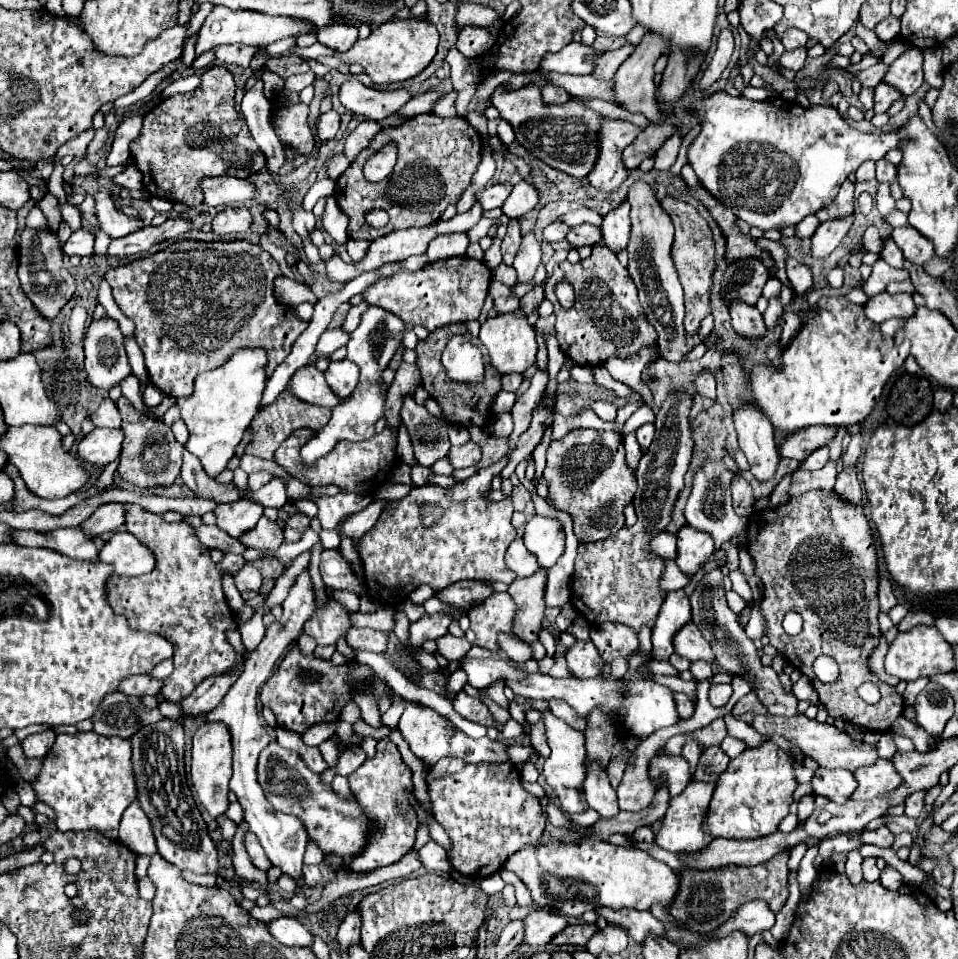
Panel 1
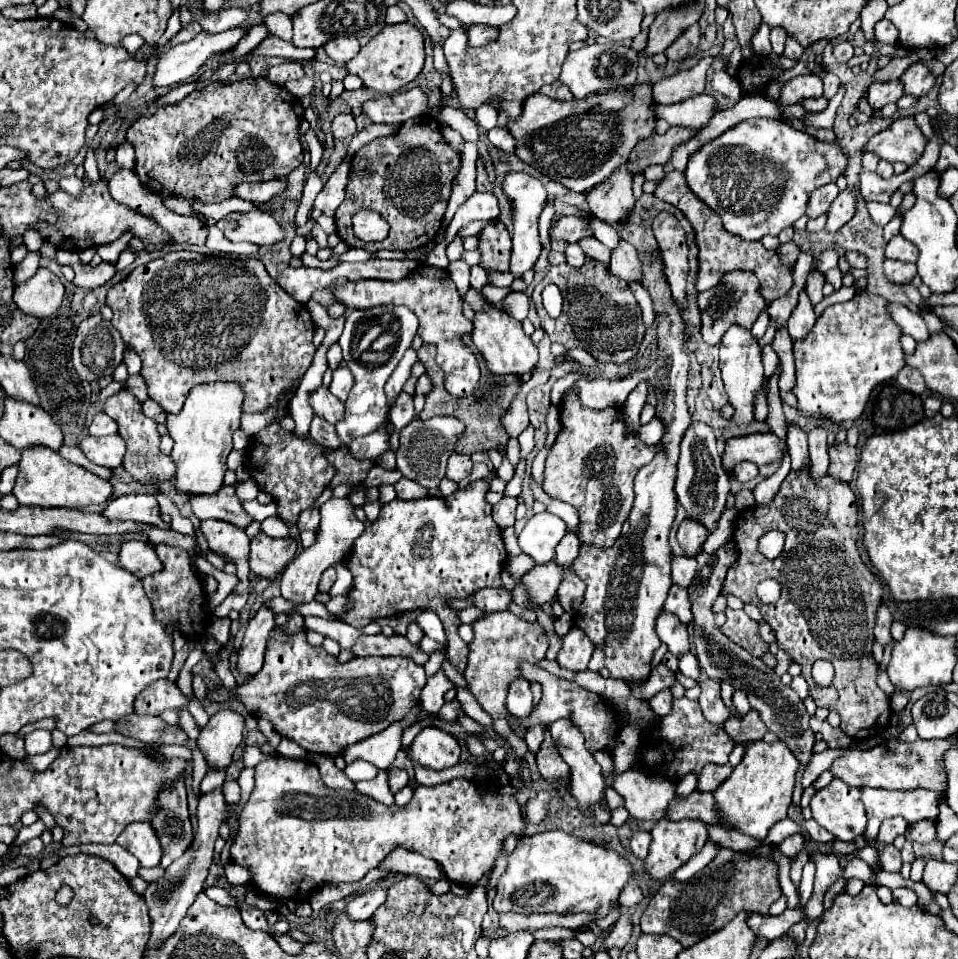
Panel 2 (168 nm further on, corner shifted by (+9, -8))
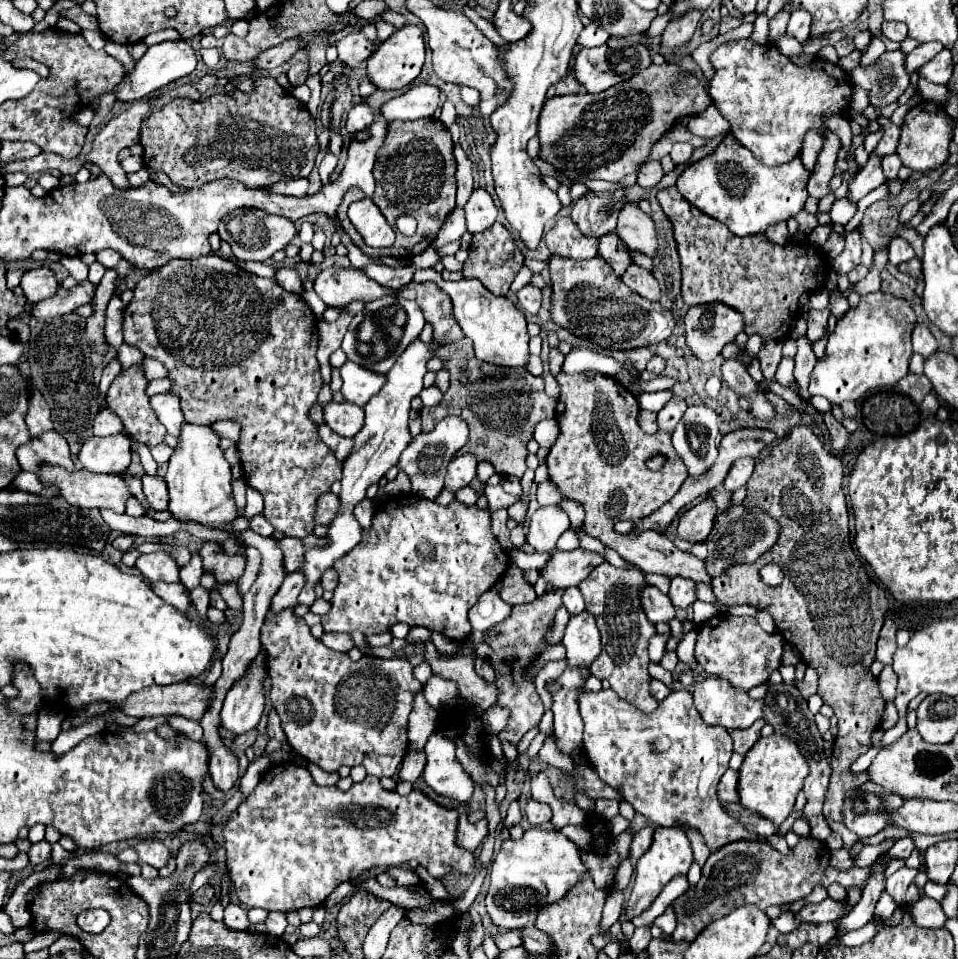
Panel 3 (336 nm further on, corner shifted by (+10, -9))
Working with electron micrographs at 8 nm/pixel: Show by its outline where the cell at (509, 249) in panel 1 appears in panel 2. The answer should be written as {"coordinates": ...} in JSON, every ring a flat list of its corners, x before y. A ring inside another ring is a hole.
{"coordinates":[[494,220,482,228,478,234,478,250,480,250,480,266,484,270,508,272,510,268,510,252,512,240,506,226,500,220]]}

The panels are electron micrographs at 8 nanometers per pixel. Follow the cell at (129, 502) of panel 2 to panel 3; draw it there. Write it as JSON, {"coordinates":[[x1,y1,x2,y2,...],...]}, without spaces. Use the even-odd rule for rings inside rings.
{"coordinates":[[143,475,143,493,151,509,163,511,169,505,169,495,167,495,167,485,163,483,163,477,149,477]]}

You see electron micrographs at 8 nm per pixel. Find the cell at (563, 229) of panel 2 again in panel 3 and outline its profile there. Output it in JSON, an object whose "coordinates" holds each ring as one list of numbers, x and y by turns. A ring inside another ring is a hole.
{"coordinates":[[623,189,609,193,593,193,579,197,573,205,571,219,587,237,603,237,615,229,619,207,623,207]]}

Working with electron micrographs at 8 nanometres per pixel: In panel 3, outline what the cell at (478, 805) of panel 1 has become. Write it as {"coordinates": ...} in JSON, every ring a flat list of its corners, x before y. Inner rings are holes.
{"coordinates":[[293,761,273,763,255,791,231,813,227,827,223,827,227,867,243,905,281,913,317,907,339,883,355,881,371,869,387,871,411,859,417,859,435,879,447,875,475,875,479,869,475,853,457,845,457,817,457,809,435,803,421,789,413,789,407,797,401,797,395,791,385,791,377,777,367,775,349,791,341,791,337,787,317,785,311,773]]}

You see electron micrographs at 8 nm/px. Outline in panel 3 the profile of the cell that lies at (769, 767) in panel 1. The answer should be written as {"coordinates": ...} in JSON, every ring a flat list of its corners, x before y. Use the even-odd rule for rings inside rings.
{"coordinates":[[783,735,761,737,745,755,745,761,739,769,739,783,737,783,739,803,745,809,757,813,759,817,769,819,775,825,781,825,791,815,795,797,801,791,807,773,809,773,807,761,795,747,795,743,791,743,791,739]]}

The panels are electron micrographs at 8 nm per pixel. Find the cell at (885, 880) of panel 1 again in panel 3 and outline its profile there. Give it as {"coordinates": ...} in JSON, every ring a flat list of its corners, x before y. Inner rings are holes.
{"coordinates":[[883,891,881,899,877,901,877,909,875,909,875,913,877,913,879,917,883,917,883,919,889,919,889,917,893,915,895,909,897,909,897,903,893,901,893,897,891,897,887,891]]}

